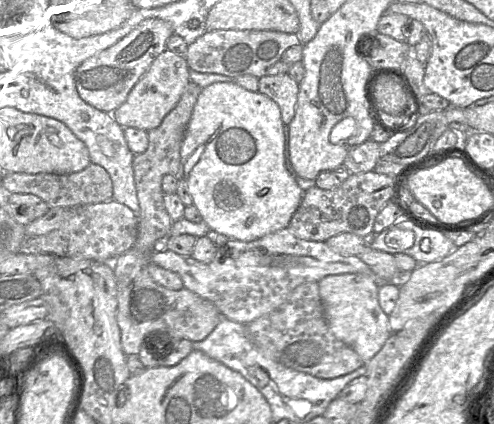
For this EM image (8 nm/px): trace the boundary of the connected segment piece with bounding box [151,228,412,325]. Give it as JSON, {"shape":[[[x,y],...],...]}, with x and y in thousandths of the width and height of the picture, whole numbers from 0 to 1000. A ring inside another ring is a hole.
{"shape":[[[583,538],[540,552],[524,564],[494,571],[466,564],[453,580],[441,585],[433,611],[413,623],[389,604],[366,604],[332,583],[320,583],[306,604],[306,620],[360,646],[372,677],[431,715],[449,748],[466,757],[500,767],[502,762],[565,726],[605,672],[621,665],[646,665],[666,649],[733,646],[759,660],[763,672],[818,672],[834,642],[810,639],[791,660],[767,656],[727,604],[696,604],[674,592],[660,571],[619,568],[597,559]]]}

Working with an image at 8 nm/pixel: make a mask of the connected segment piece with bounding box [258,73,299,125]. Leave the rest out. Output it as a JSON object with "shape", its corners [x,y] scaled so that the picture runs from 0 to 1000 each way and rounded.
{"shape":[[[583,172],[536,177],[524,184],[522,217],[565,250],[573,290],[585,295],[599,264],[605,198]]]}

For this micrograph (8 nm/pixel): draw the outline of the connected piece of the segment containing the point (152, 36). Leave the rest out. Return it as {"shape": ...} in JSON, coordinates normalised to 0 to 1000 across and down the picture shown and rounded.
{"shape":[[[320,42],[294,45],[231,106],[174,139],[152,170],[154,210],[164,233],[227,269],[255,238],[310,144],[338,116],[338,94],[350,78],[340,52]]]}

